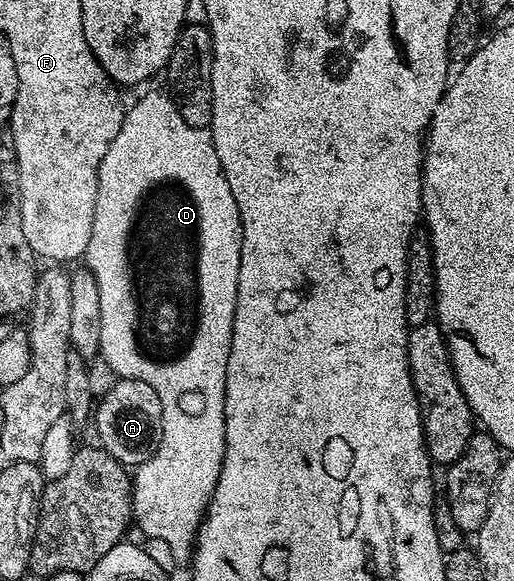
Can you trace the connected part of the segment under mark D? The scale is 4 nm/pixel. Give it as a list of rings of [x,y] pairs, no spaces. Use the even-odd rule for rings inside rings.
[[[165,91],[146,92],[131,108],[125,109],[120,134],[112,138],[112,146],[108,154],[100,162],[98,171],[98,189],[96,190],[96,210],[92,218],[92,238],[88,238],[88,250],[84,257],[84,266],[96,278],[96,286],[100,294],[100,356],[118,378],[148,382],[152,390],[156,390],[156,398],[160,398],[160,418],[162,433],[158,439],[158,448],[142,464],[132,472],[132,491],[130,507],[132,520],[136,527],[152,538],[161,538],[172,546],[175,561],[189,561],[196,539],[196,529],[206,515],[206,507],[210,505],[212,494],[216,490],[216,482],[220,478],[220,470],[224,462],[226,439],[224,438],[224,382],[228,354],[232,342],[232,322],[236,314],[236,282],[240,278],[240,246],[242,245],[242,223],[236,200],[232,198],[232,190],[228,190],[228,182],[222,173],[220,158],[216,154],[216,146],[209,128],[188,126],[184,118],[180,118],[180,110],[172,103]]]

